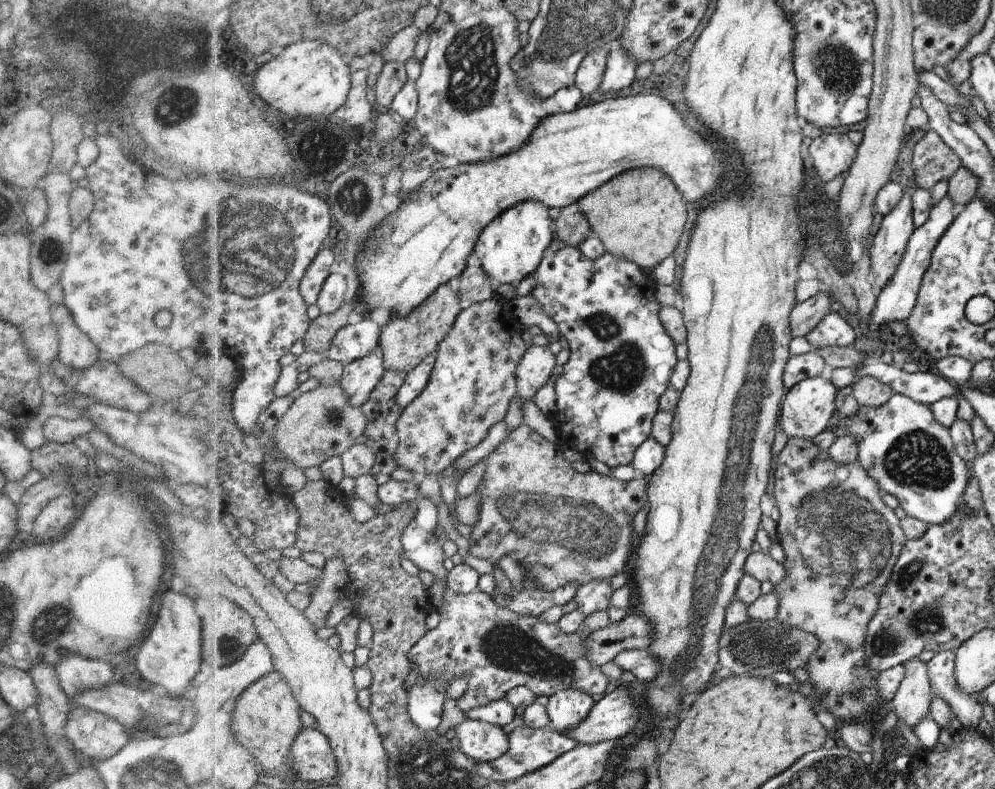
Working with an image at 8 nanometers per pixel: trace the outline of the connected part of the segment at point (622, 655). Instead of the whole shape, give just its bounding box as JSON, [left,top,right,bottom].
[613,649,661,683]

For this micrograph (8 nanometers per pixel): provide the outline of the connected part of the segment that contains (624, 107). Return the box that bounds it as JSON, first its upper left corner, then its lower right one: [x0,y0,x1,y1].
[355,94,724,317]

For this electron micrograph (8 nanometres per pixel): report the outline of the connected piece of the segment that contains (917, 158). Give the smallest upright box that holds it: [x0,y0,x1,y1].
[912,130,962,190]

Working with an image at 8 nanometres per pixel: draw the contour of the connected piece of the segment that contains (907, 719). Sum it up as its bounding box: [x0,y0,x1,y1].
[891,658,933,728]

